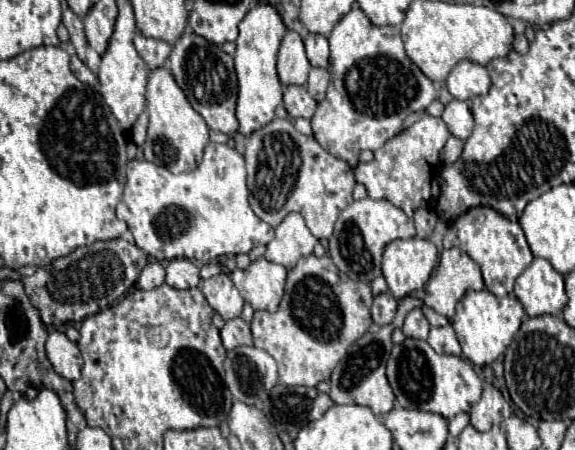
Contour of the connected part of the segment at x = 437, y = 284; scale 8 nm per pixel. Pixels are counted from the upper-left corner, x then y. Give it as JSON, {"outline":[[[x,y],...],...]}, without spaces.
{"outline":[[[459,248],[443,250],[435,274],[425,284],[423,304],[435,312],[453,318],[457,302],[467,290],[481,290],[483,278],[479,266]]]}

